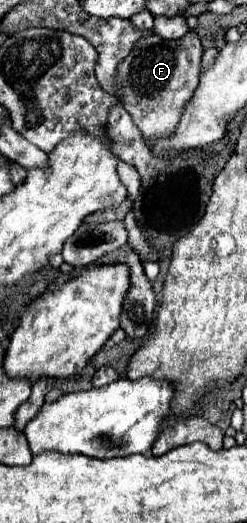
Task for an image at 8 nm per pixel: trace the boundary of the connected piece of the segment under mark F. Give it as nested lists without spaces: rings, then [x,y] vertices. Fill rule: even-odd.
[[[194,30],[180,40],[166,40],[164,46],[156,46],[156,38],[146,36],[138,40],[128,58],[118,66],[118,78],[122,82],[122,104],[130,112],[134,124],[150,144],[154,138],[174,132],[184,104],[190,100],[194,86],[198,86],[202,62],[202,44]]]

